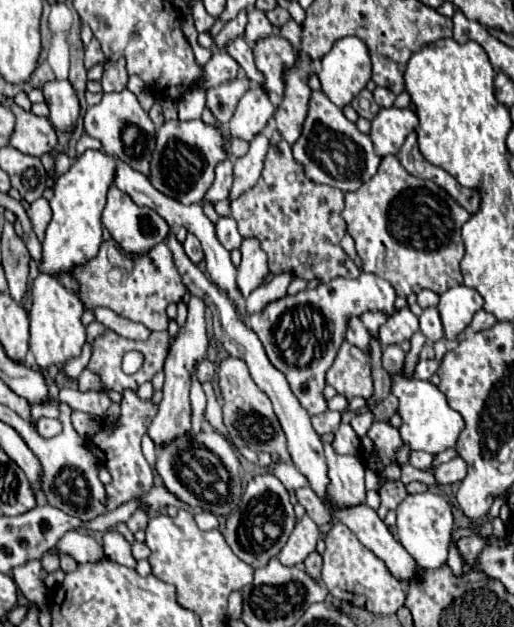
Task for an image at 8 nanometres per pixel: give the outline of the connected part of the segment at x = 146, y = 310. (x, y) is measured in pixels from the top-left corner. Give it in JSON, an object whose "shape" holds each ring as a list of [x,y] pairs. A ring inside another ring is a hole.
{"shape":[[[113,238],[105,240],[99,248],[99,254],[91,262],[75,270],[75,280],[81,286],[79,300],[87,310],[105,306],[131,322],[145,324],[149,330],[167,330],[167,304],[181,302],[181,298],[185,296],[185,286],[179,278],[177,268],[173,266],[171,252],[165,244],[157,244],[145,254],[129,254],[123,252]]]}

